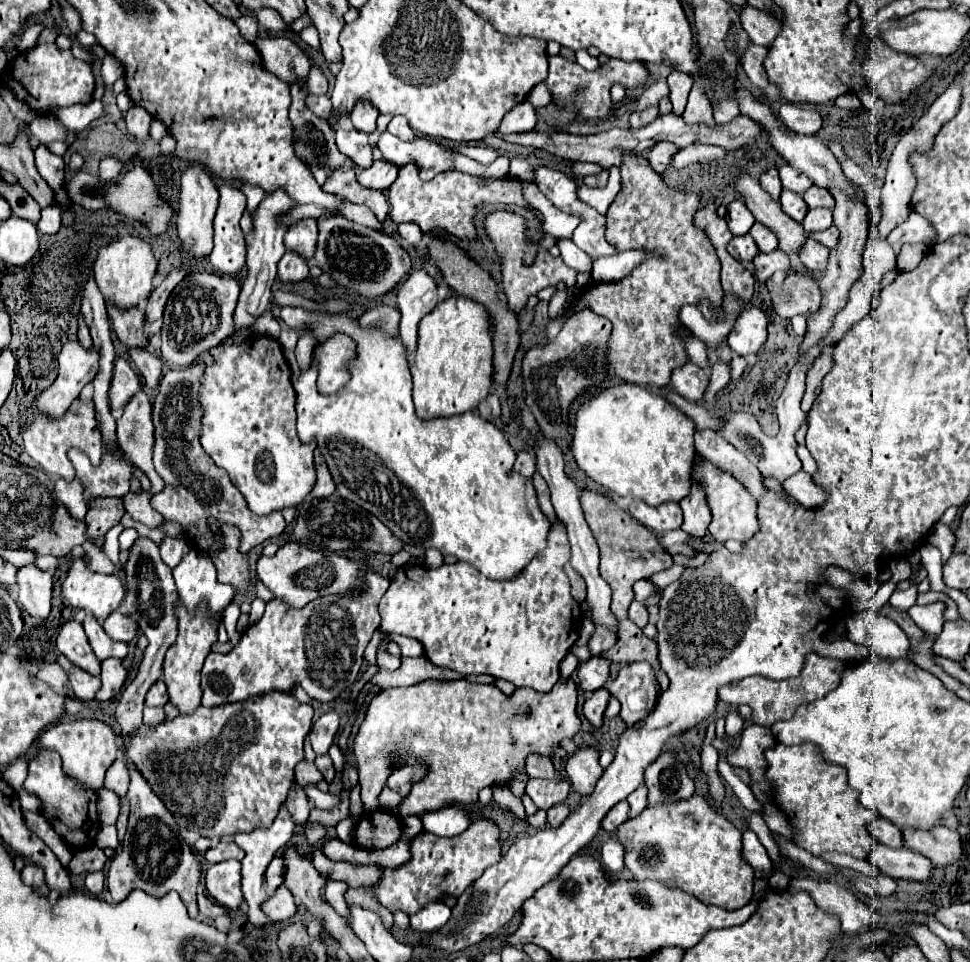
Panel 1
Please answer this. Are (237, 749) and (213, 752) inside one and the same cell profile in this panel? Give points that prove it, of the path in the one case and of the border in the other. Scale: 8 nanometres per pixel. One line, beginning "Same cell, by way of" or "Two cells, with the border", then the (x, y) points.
Same cell, by way of (225, 751)

